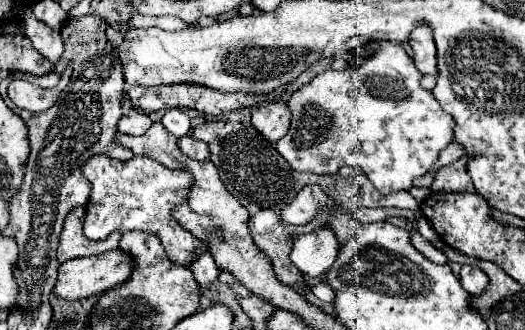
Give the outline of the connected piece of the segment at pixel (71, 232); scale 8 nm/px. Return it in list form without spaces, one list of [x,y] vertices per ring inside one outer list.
[[[86,205],[74,207],[66,221],[64,221],[64,231],[60,235],[60,243],[56,249],[56,259],[58,263],[64,263],[68,259],[76,257],[88,257],[88,255],[100,255],[110,249],[118,249],[118,241],[121,239],[120,232],[113,232],[109,238],[103,241],[88,241],[82,233],[82,223],[84,223],[84,213]]]

